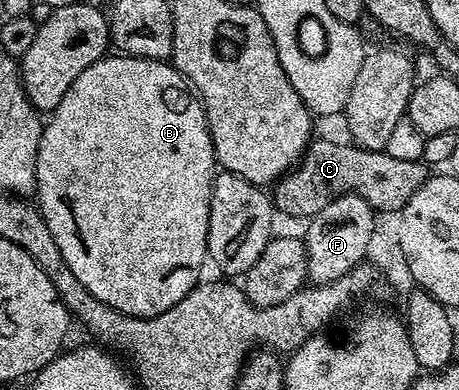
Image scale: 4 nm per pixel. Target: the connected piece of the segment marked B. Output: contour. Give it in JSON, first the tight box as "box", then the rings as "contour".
{"box":[34,56,217,318],"contour":[[[104,56],[98,58],[73,84],[69,84],[69,92],[61,96],[61,104],[50,111],[48,120],[40,136],[40,146],[36,156],[36,184],[34,193],[39,196],[37,205],[43,213],[45,224],[49,224],[49,232],[53,232],[53,240],[57,240],[57,248],[61,248],[61,256],[65,256],[65,264],[97,300],[109,304],[109,308],[117,308],[117,312],[128,314],[134,318],[152,318],[161,312],[169,312],[173,304],[181,304],[185,296],[201,281],[199,273],[203,270],[203,261],[208,261],[207,237],[209,236],[209,208],[211,207],[211,185],[215,183],[217,163],[211,133],[207,127],[207,113],[203,110],[202,101],[193,93],[186,78],[175,69],[170,61],[158,58],[133,58],[130,56]]]}

